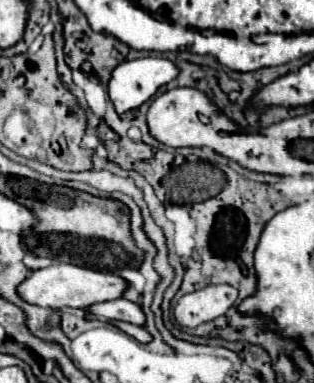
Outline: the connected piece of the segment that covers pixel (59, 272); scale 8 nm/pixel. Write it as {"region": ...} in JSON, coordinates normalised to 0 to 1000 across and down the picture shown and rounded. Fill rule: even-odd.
{"region":[[[175,689],[150,695],[131,705],[99,710],[61,747],[54,768],[111,799],[143,799],[143,804],[283,804],[290,794],[334,789],[334,783],[366,783],[385,778],[404,736],[354,710],[296,710],[277,700],[252,700],[232,689]]]}

